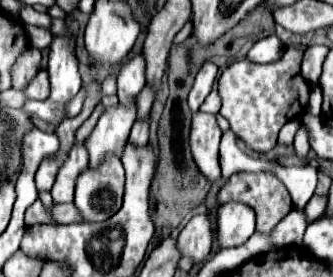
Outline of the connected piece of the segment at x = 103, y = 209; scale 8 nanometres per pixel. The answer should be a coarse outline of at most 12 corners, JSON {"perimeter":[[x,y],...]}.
{"perimeter":[[117,155],[87,167],[75,185],[85,221],[121,207],[125,171]]}

